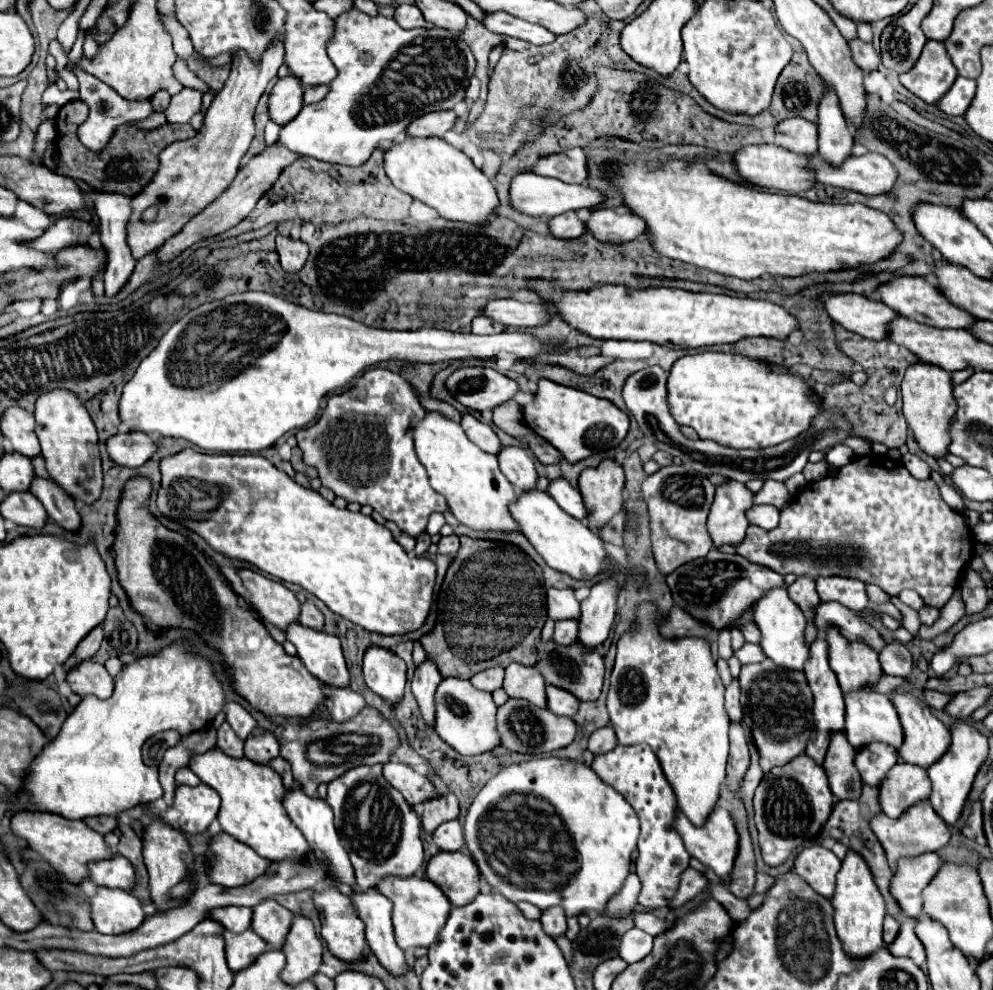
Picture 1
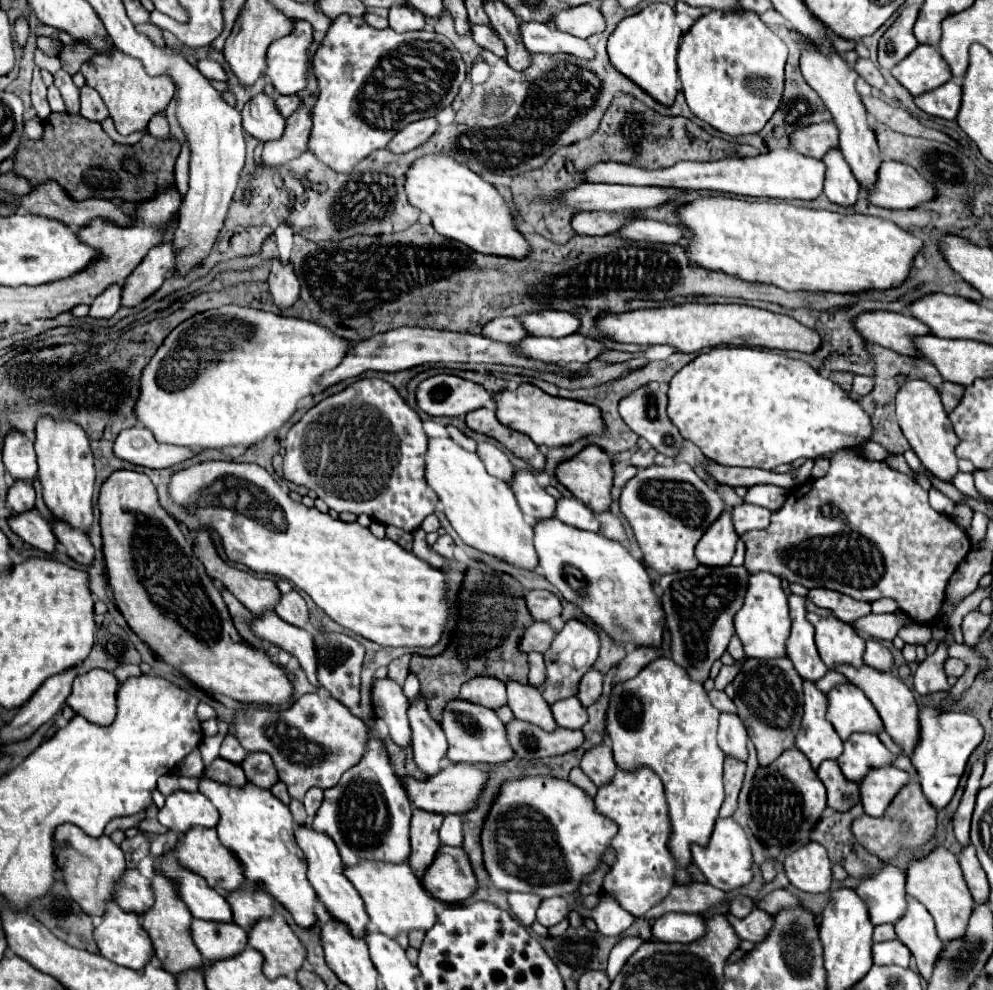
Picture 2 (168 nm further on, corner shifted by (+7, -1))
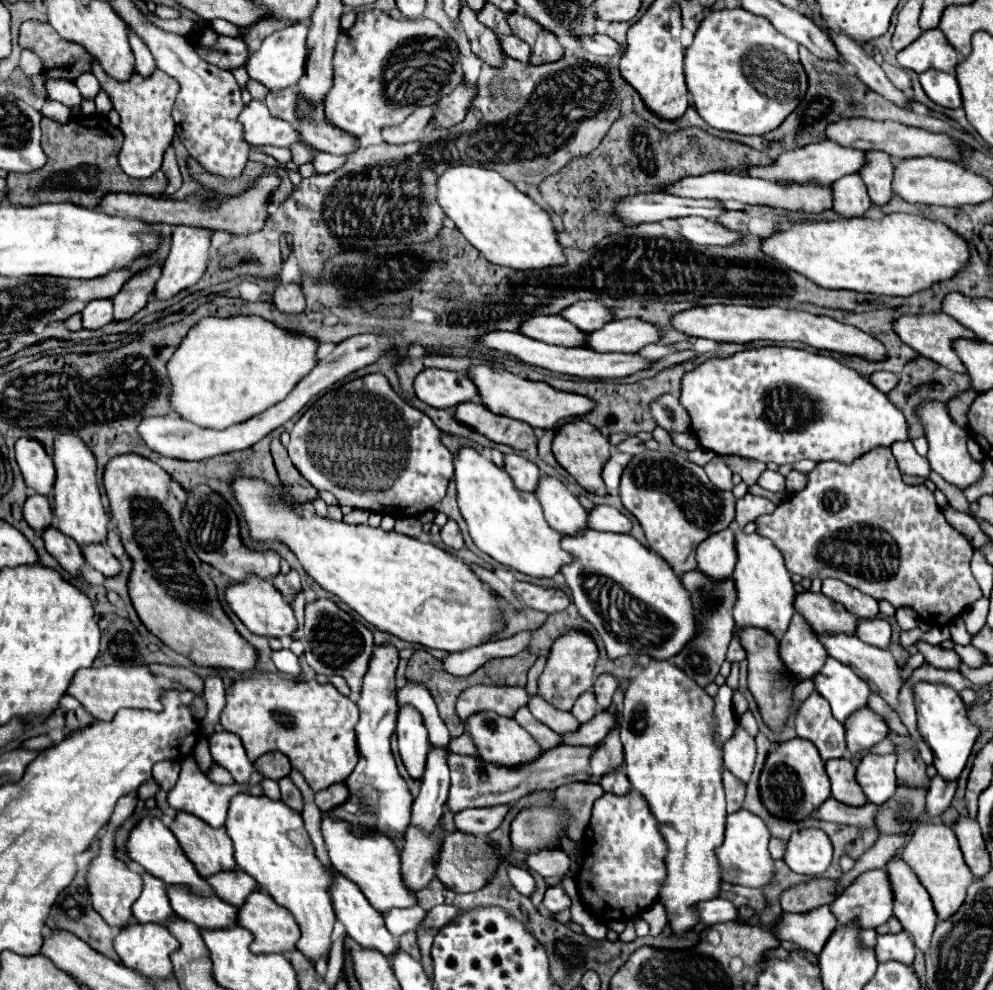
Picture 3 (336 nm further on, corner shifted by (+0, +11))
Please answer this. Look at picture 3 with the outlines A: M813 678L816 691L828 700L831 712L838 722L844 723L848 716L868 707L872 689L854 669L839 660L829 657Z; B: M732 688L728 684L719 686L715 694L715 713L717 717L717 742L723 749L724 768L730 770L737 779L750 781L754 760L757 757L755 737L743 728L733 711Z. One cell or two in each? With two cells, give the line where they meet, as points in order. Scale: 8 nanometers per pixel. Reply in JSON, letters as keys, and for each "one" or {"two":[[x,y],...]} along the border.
{"A":"one","B":{"two":[[737,721],[733,731],[723,742],[722,747]]}}

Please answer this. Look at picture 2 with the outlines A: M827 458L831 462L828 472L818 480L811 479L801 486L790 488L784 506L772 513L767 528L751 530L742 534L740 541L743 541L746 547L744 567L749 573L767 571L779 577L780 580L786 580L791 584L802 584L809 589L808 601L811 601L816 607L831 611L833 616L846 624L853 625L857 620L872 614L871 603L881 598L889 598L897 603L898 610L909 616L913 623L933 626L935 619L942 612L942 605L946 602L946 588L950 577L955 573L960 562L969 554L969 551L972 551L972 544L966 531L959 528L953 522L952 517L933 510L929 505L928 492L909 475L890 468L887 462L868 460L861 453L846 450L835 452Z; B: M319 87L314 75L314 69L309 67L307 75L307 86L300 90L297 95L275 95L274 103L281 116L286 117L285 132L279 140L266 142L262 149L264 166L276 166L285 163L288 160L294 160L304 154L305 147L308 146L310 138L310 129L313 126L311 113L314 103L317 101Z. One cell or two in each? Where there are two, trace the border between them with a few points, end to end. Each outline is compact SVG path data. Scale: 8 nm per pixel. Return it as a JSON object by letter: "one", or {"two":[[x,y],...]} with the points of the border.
{"A":{"two":[[809,589],[812,587],[835,589],[857,600],[870,603]]},"B":{"two":[[296,95],[302,102],[291,115],[286,117]]}}

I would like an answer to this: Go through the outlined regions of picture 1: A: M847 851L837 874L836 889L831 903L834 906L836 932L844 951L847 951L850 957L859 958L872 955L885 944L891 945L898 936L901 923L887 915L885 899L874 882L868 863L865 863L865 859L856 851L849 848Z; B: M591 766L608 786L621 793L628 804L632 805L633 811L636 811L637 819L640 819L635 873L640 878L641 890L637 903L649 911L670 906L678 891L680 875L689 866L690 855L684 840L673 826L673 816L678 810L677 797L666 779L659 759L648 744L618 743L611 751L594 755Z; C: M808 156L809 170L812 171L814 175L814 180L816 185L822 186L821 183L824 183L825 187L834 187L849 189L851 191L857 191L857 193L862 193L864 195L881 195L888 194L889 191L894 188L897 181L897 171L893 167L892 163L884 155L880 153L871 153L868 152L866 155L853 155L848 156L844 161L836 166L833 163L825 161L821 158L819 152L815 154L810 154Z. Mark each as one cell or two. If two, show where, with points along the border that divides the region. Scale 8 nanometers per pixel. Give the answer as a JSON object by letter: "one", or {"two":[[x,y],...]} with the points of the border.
{"A":{"two":[[886,914],[882,921],[882,939],[884,944]]},"B":"one","C":"one"}

